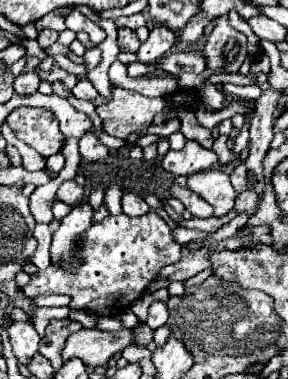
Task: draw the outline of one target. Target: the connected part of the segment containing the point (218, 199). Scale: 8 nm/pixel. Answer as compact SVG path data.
M207 169L195 175L189 175L187 181L189 189L195 191L199 197L203 197L213 209L215 217L223 217L233 209L235 191L229 181L229 175L219 169Z

